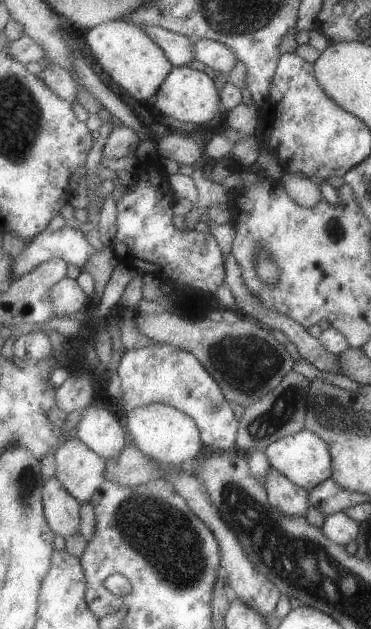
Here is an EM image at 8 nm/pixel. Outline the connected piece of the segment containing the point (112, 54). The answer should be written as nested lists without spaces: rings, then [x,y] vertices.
[[[128,19],[105,23],[90,30],[86,34],[86,47],[90,48],[110,77],[141,103],[158,95],[176,68],[164,48],[142,26]]]

